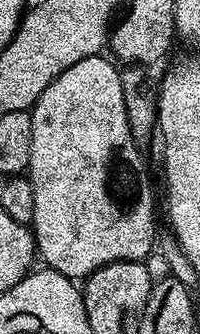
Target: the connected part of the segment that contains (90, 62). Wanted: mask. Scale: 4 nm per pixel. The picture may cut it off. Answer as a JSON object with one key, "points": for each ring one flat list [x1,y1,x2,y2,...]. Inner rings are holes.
{"points":[[104,54,92,55,83,61,71,65,67,73,59,73,47,89,37,99,37,104,31,109,31,161,27,178,35,193,35,217,31,224,34,239,37,241,37,255,46,268,63,273,69,279,81,281,91,273,95,273,103,265,111,265,119,261,144,261,149,258,159,235,157,219,153,216,153,187,145,176,145,159,142,148,133,142,128,129,126,106,123,101,123,86,120,81,121,72,118,64]]}

